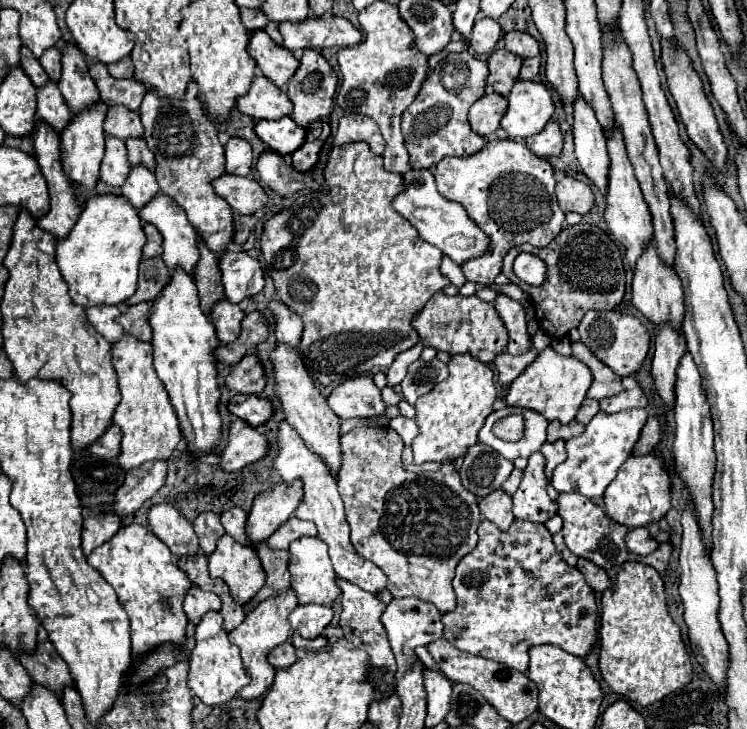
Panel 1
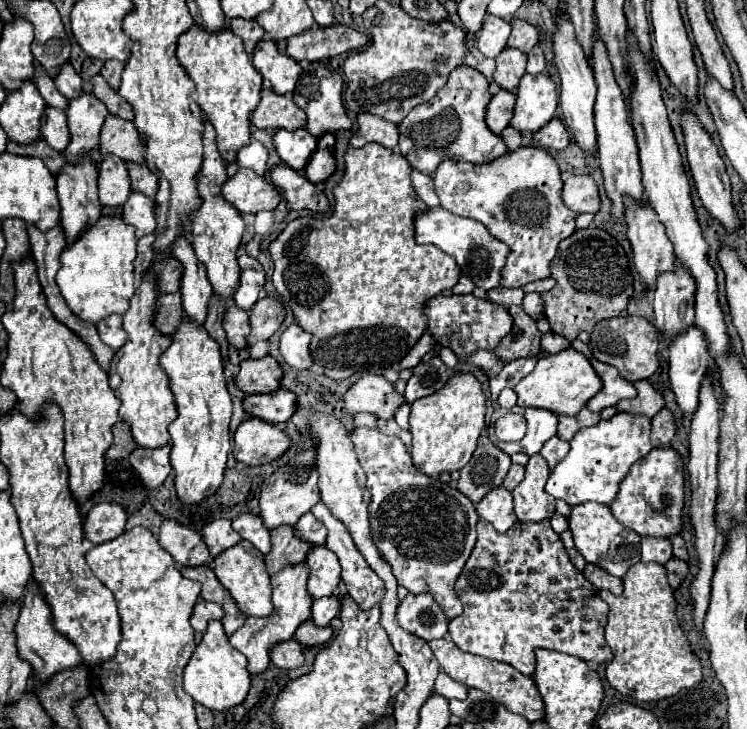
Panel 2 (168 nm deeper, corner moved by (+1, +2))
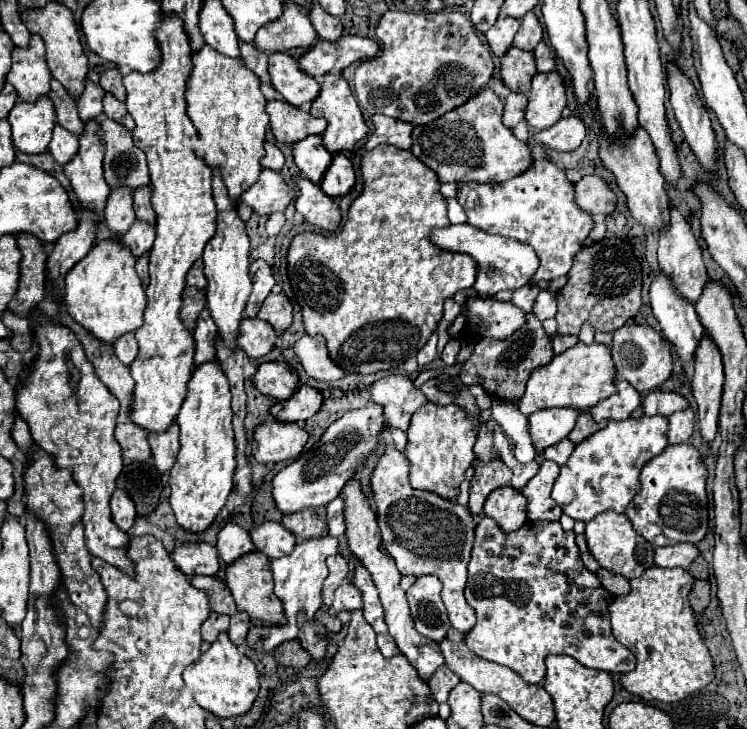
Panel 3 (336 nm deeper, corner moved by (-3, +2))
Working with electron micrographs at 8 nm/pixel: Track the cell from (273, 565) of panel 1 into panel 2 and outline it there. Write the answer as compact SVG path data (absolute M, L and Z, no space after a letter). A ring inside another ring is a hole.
M287 524L271 530L271 542L273 542L273 550L265 556L269 574L279 572L283 566L303 562L313 546L307 544L305 540L299 540L299 536L295 536L295 528Z

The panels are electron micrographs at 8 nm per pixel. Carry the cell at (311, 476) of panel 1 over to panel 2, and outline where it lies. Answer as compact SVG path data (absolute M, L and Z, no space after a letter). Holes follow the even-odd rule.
M323 502L315 504L311 512L313 512L319 520L323 520L323 524L325 524L327 530L329 530L329 536L327 536L327 548L329 548L331 552L335 552L337 558L339 558L339 562L341 562L341 568L343 568L343 572L341 572L341 580L345 582L349 596L359 604L361 610L369 610L369 608L373 608L375 604L379 604L381 598L383 598L383 594L385 594L385 592L383 592L381 578L379 578L379 576L369 568L369 564L363 560L363 556L361 556L361 552L355 548L355 544L353 544L353 540L351 540L347 528L345 528L335 516L331 516L331 512L327 510L327 506L325 506Z

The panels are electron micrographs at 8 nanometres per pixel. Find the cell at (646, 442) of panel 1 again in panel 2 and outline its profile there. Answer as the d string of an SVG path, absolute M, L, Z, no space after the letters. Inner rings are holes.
M663 408L653 420L651 420L651 444L653 446L669 446L675 432L677 432L677 424L673 420L673 414Z

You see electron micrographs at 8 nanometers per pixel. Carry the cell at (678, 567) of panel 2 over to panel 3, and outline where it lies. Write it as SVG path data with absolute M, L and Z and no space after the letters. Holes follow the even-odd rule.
M695 580L689 592L689 604L695 610L695 614L701 614L703 608L709 604L709 580Z

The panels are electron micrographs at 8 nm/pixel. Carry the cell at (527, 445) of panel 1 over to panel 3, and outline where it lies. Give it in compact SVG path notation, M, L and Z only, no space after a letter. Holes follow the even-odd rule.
M549 408L527 416L529 436L535 450L545 450L567 438L575 426L577 414L579 410L575 408Z

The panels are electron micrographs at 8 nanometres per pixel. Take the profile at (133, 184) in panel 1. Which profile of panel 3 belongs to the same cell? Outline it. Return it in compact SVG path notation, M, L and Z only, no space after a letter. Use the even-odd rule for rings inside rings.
M135 220L133 226L121 236L123 244L131 248L135 256L141 256L143 252L149 252L155 240L155 228L143 220Z

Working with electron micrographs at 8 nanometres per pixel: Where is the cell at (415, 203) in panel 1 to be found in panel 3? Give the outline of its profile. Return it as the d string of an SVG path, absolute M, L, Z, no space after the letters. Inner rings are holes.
M467 222L463 224L451 224L447 228L433 228L431 230L431 242L443 250L451 250L451 252L463 252L469 254L471 258L475 258L477 262L477 280L475 280L475 290L479 294L495 294L499 290L517 290L521 286L527 284L527 280L531 278L531 274L537 270L539 266L539 258L535 256L535 250L523 242L511 240L511 238L503 238L503 236L493 236L487 234Z

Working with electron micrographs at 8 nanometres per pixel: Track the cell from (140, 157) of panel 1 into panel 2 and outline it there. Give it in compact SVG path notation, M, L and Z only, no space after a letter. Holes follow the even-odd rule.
M127 164L129 176L131 176L131 188L133 192L143 192L145 196L155 196L157 194L157 174L147 168L147 164Z

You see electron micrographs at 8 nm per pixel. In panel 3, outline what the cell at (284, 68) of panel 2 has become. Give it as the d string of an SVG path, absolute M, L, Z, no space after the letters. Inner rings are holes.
M275 52L269 56L269 76L273 88L293 106L311 102L319 94L317 80L299 70L297 60L285 52Z

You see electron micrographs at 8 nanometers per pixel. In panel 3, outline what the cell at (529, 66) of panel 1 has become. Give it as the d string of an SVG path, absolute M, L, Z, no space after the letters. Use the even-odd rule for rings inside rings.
M541 42L535 50L535 62L537 62L537 72L551 72L555 68L555 58L553 52L549 50L549 46L545 42Z

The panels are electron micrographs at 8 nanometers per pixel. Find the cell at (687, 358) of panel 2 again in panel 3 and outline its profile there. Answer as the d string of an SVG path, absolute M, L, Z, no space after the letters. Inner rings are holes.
M661 272L655 274L655 280L651 284L649 294L651 294L651 308L653 308L653 314L659 322L661 334L675 346L681 364L683 366L691 364L695 360L697 346L703 338L703 326L699 322L699 316L697 316L693 304L687 304L687 300L683 300L681 296L675 296L675 288L671 288L671 280L667 280L667 276L663 276Z

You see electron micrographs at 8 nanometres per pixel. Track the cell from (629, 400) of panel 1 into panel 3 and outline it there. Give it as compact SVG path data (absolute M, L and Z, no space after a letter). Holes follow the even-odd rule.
M655 390L655 392L649 392L641 404L643 408L643 414L653 416L659 414L659 416L671 416L673 412L679 412L679 410L685 410L687 408L687 400L675 392L663 392L663 390Z

